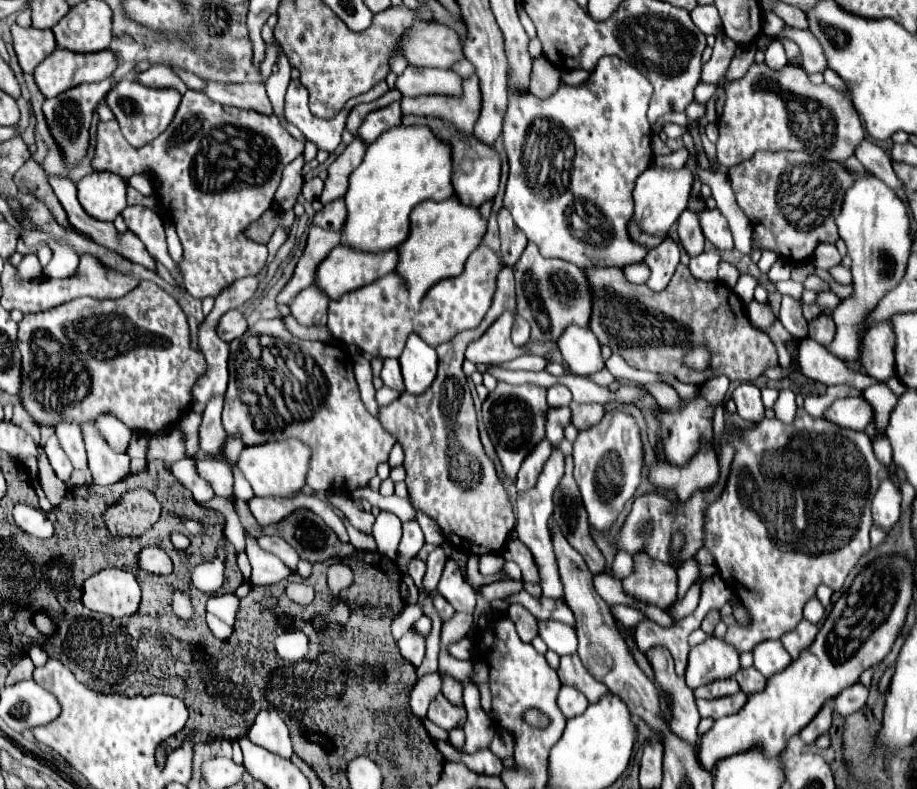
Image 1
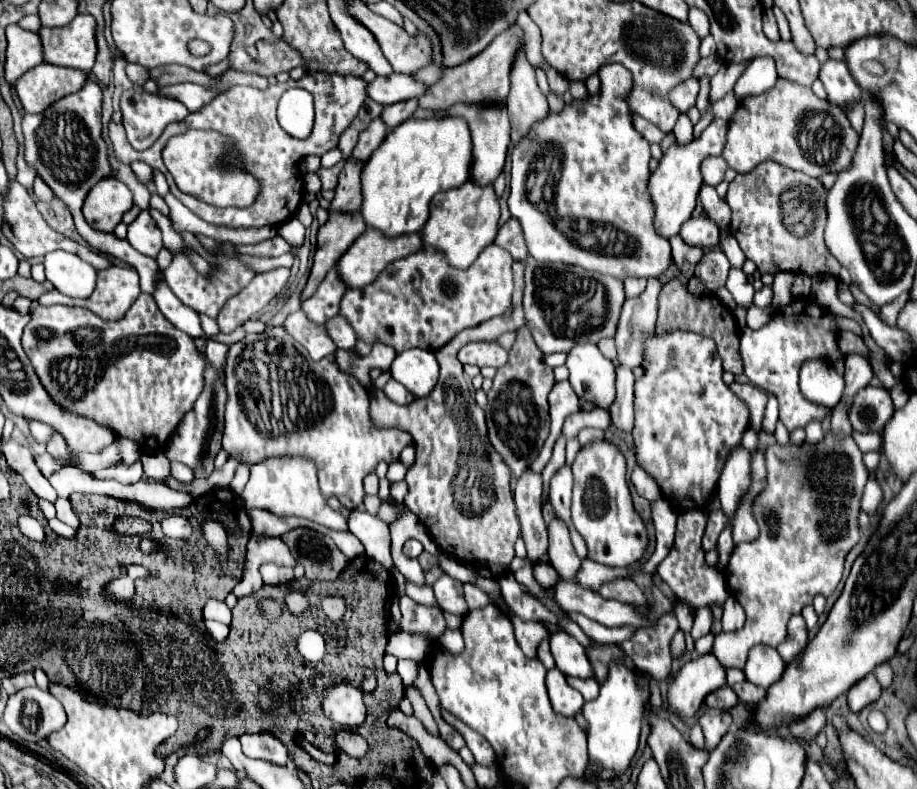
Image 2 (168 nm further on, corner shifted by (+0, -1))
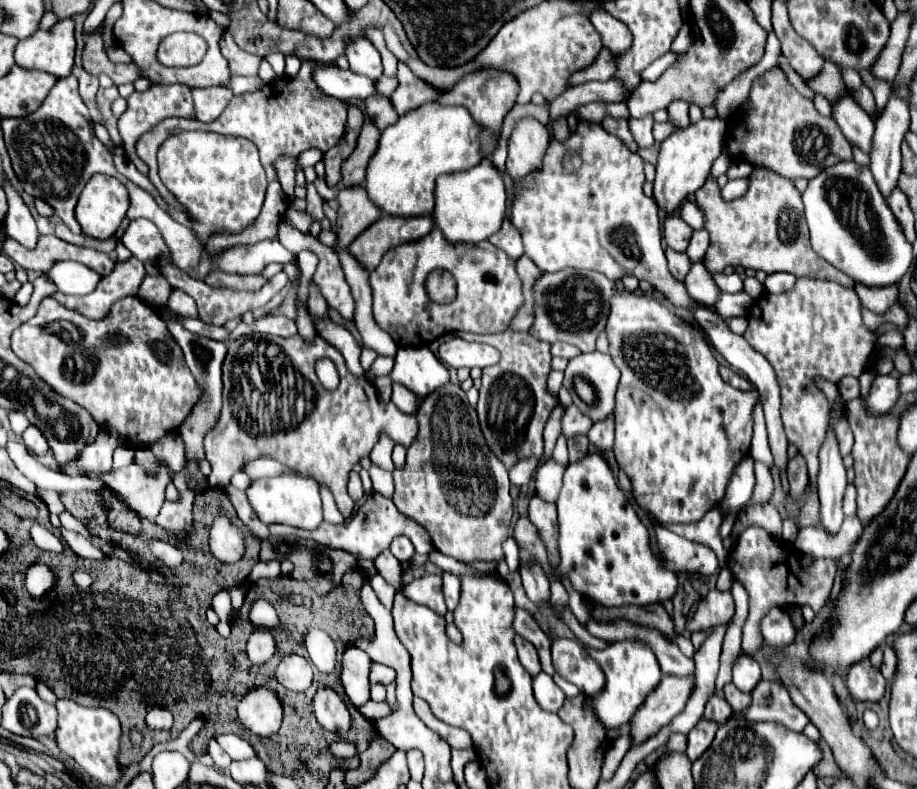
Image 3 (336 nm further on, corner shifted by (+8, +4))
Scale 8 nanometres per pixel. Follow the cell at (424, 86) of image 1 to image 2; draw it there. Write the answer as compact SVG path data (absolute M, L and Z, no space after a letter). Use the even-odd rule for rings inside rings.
M391 74L387 78L377 76L367 84L367 98L383 106L409 100L409 98L419 98L421 92L425 92L425 84L413 80L407 74Z

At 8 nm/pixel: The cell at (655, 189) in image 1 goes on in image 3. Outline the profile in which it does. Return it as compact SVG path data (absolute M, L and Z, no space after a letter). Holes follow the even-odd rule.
M703 117L701 121L689 125L681 131L671 133L663 141L663 145L659 149L659 159L657 159L653 197L659 205L659 209L663 209L667 215L677 211L681 207L681 203L687 199L687 195L693 195L705 183L713 161L721 155L721 143L723 143L725 129L727 129L727 123L721 117L715 117L715 119Z

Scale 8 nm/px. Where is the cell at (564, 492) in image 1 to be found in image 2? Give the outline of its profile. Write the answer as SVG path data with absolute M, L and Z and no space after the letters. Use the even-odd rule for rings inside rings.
M615 580L611 584L601 586L599 594L607 600L619 600L623 604L631 604L631 606L649 606L643 592L637 588L637 584L633 580Z

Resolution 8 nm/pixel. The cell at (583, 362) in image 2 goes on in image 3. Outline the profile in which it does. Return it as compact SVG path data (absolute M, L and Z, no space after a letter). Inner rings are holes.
M593 351L593 353L581 353L573 359L569 359L569 365L565 369L563 387L573 395L573 403L589 415L593 421L605 419L613 407L615 407L615 391L619 385L619 369L615 367L613 359L605 353ZM575 377L585 377L595 387L595 401L593 405L587 405L581 401L581 397L573 389Z

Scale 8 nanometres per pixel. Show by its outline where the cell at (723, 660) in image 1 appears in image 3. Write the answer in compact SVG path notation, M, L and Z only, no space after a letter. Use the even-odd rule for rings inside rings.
M665 675L661 683L649 693L645 705L631 719L631 735L633 743L641 743L653 733L657 733L663 725L667 725L675 715L679 715L695 687L693 679L677 679L675 675Z

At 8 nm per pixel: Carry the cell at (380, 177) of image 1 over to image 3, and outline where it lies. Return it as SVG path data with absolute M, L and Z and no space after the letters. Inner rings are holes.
M425 103L401 115L393 127L387 127L381 133L379 147L367 165L365 191L385 215L429 215L435 203L435 179L439 175L471 169L473 165L481 163L481 151L491 155L495 145L497 139L487 129L479 127L465 107Z

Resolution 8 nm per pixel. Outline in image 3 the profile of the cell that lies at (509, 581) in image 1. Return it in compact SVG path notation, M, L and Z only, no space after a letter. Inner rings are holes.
M443 573L443 593L445 593L445 601L447 601L447 609L453 611L457 607L457 603L461 601L461 581L459 577L453 577L451 573Z

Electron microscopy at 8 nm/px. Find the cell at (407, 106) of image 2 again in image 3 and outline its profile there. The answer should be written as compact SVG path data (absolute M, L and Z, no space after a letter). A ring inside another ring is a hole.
M399 61L399 71L397 71L397 77L399 77L399 87L391 93L391 103L395 107L395 111L399 115L405 115L417 107L421 107L423 103L429 103L429 101L435 101L439 91L433 89L431 85L419 81L407 67L407 63Z

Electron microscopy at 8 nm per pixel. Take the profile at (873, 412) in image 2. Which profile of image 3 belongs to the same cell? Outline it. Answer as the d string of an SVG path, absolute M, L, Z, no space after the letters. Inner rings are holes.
M877 375L869 395L863 397L863 407L867 415L885 415L897 401L897 377L893 375Z

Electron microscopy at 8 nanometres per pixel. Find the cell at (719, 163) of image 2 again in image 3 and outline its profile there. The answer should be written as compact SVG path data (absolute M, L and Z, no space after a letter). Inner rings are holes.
M753 167L753 173L747 179L747 193L735 201L721 199L719 185L711 173L705 185L695 193L697 203L709 205L709 209L705 209L705 229L711 235L711 247L703 257L707 271L715 273L723 271L727 265L743 265L755 271L761 269L767 275L787 271L795 277L839 281L845 287L855 287L855 281L849 275L837 271L811 249L801 191L795 183L769 171L769 167Z

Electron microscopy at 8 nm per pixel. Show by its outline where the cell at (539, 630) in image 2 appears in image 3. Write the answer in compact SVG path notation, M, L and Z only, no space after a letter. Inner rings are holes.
M519 635L515 637L515 645L517 645L517 653L519 653L521 665L535 677L535 675L541 671L541 665L539 665L539 657L537 657L535 647L533 647L529 641L521 639Z

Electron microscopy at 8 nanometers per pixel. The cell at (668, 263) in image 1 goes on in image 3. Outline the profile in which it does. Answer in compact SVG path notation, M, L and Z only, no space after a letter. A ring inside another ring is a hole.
M609 415L609 419L603 419L601 423L593 423L587 437L593 445L597 445L601 451L607 451L613 447L613 435L615 435L615 415Z

